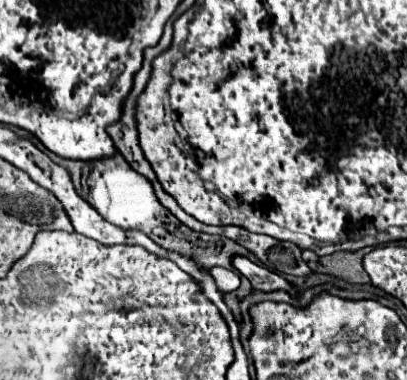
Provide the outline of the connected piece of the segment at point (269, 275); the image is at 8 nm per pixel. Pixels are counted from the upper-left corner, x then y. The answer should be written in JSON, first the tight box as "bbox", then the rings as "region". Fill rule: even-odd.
{"bbox":[233,257,301,297],"region":[[[233,257],[233,267],[243,275],[247,277],[251,283],[253,283],[253,289],[255,291],[287,291],[291,297],[297,297],[301,291],[297,287],[293,287],[287,279],[283,279],[281,275],[265,269],[265,267],[259,267],[255,263],[251,263],[249,259],[245,257]]]}

